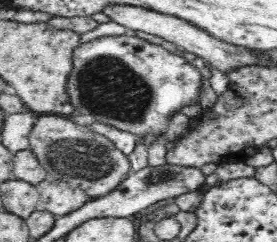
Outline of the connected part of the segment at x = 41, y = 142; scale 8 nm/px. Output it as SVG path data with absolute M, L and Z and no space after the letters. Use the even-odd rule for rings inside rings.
M37 114L29 144L49 179L64 180L72 187L82 188L92 199L114 191L131 169L128 155L113 141L61 114Z

